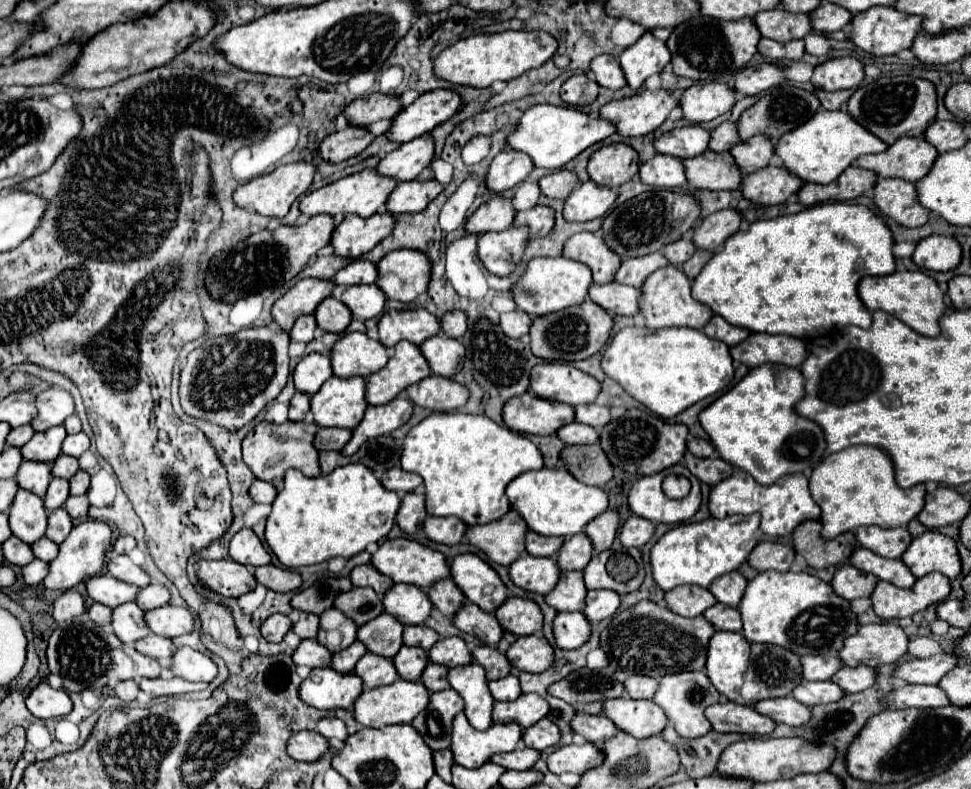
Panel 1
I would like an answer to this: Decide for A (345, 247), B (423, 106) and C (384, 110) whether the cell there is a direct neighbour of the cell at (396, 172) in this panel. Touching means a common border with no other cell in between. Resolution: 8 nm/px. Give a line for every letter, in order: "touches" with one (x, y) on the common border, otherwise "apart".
A: apart
B: touches (414, 138)
C: apart

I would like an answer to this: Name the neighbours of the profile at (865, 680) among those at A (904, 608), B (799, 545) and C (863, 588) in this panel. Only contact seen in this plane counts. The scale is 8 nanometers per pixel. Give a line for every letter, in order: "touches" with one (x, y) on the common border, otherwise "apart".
A: apart
B: apart
C: apart

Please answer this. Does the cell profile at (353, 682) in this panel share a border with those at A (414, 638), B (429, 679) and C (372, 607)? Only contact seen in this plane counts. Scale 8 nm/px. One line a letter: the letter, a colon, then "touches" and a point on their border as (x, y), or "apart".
A: apart
B: apart
C: apart

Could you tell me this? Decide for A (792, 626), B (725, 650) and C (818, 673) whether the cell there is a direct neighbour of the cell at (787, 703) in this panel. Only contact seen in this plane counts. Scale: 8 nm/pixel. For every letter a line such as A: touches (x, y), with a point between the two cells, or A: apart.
A: apart
B: touches (770, 698)
C: apart

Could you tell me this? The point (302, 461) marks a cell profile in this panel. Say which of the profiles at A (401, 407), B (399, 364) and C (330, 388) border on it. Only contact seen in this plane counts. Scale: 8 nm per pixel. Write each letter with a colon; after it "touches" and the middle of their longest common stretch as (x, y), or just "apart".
A: apart
B: apart
C: touches (313, 422)

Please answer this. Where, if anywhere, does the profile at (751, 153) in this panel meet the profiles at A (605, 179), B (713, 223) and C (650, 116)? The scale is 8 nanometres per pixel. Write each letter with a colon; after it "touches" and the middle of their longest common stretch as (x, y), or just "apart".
A: apart
B: apart
C: apart

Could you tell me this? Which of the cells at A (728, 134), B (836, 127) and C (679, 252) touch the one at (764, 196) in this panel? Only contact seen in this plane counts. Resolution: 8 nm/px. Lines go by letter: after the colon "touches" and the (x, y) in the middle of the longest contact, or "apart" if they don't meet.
A: apart
B: touches (793, 174)
C: apart

